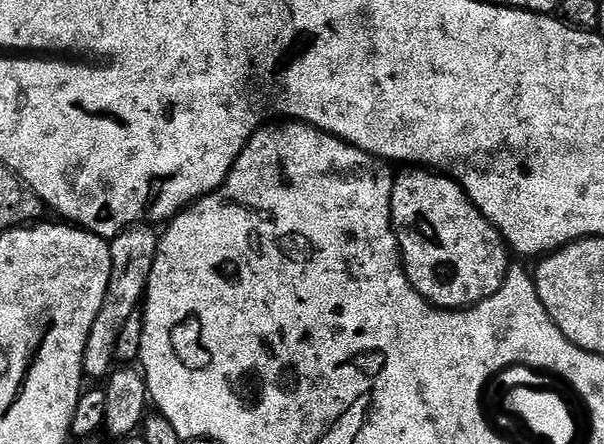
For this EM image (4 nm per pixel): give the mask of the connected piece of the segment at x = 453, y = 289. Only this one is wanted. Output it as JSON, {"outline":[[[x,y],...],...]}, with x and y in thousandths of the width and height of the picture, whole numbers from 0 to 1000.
{"outline":[[[689,372],[659,383],[651,396],[647,489],[674,624],[719,691],[785,691],[833,642],[846,599],[836,536],[742,394]]]}

